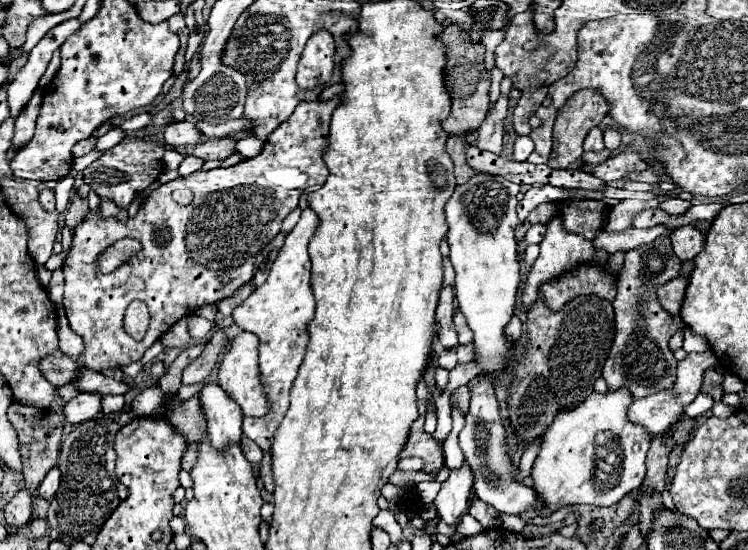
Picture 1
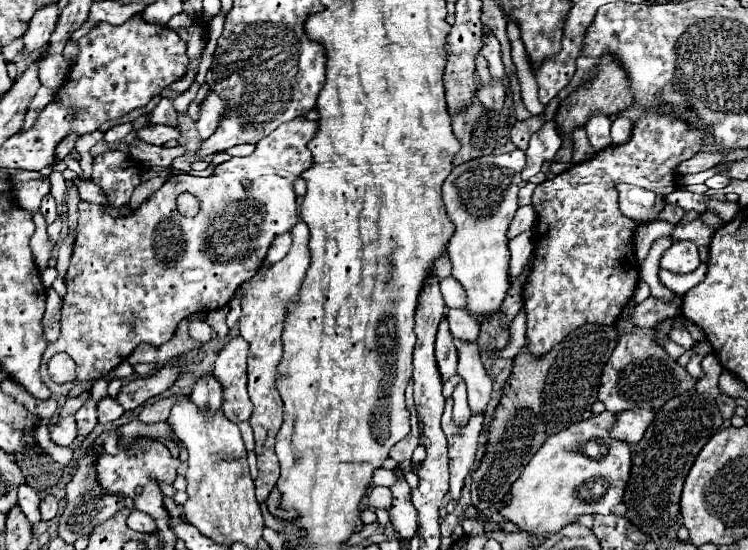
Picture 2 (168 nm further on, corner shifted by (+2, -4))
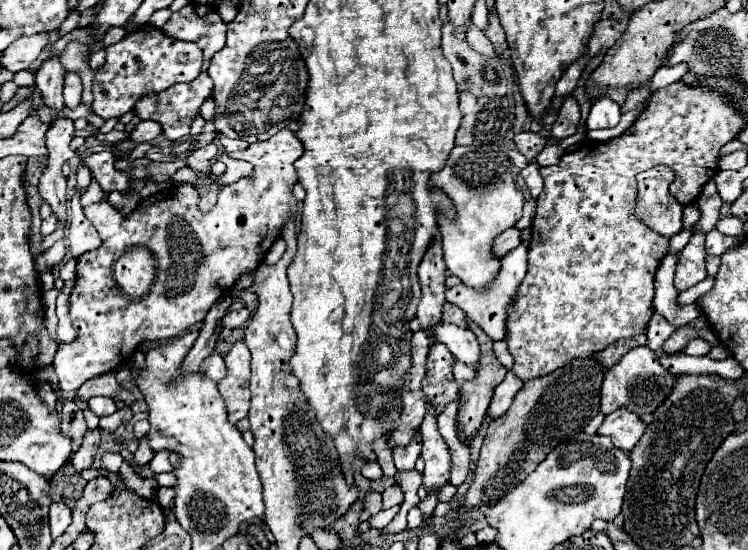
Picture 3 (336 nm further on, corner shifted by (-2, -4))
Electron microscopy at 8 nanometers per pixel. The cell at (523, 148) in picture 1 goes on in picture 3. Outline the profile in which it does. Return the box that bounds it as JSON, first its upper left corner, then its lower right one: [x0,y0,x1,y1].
[431,146,527,288]

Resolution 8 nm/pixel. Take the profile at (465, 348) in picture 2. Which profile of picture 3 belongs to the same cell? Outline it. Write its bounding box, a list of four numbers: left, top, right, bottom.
[431,322,479,368]

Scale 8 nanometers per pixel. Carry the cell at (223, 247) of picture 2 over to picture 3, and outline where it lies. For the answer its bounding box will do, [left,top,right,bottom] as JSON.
[53,128,303,394]

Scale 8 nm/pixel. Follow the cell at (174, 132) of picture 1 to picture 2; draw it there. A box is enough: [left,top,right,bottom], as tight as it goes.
[137,124,181,146]

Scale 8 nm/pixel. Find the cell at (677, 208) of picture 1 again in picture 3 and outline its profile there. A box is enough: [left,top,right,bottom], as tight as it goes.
[683,204,701,228]

